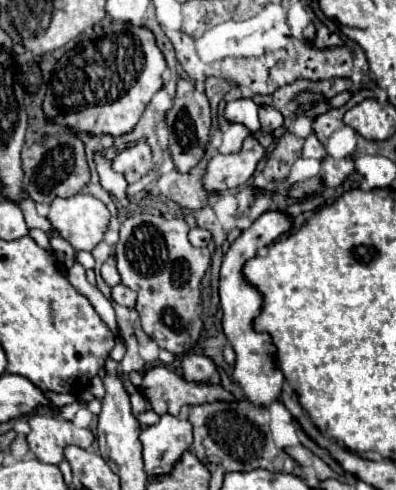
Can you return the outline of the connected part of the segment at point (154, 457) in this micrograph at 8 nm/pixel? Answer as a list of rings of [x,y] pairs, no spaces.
[[[163,414],[155,426],[145,428],[139,440],[143,442],[143,460],[147,474],[167,474],[181,458],[181,454],[189,448],[191,438],[191,424],[171,414]]]

